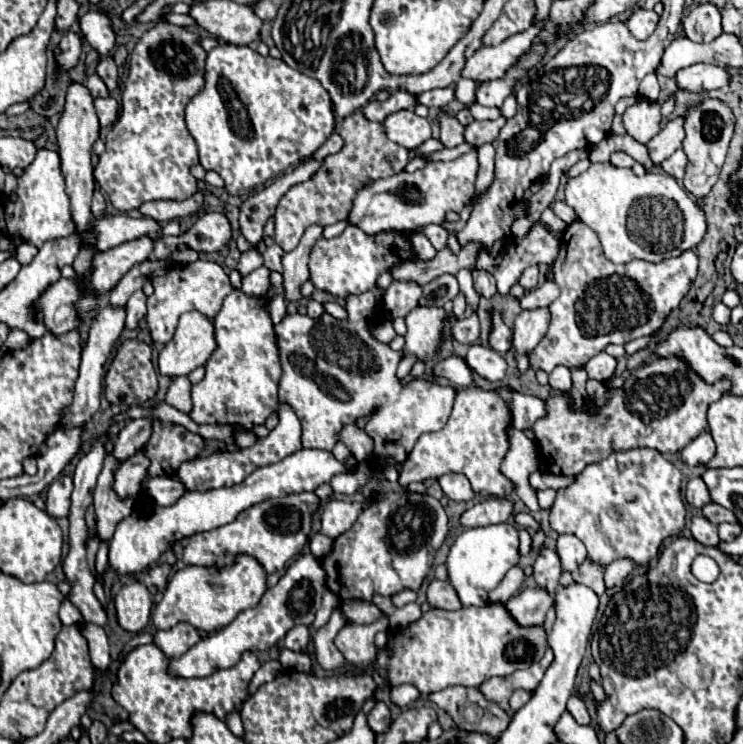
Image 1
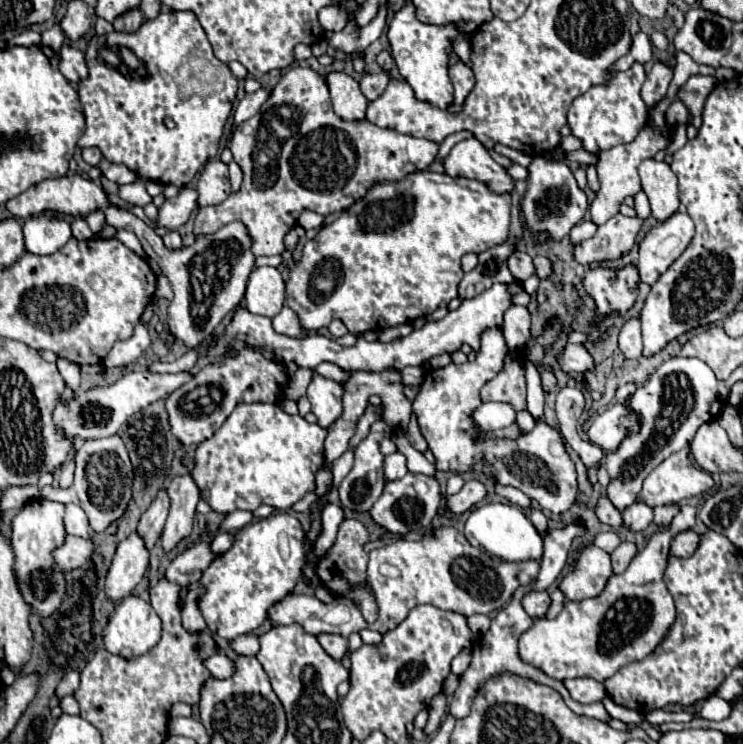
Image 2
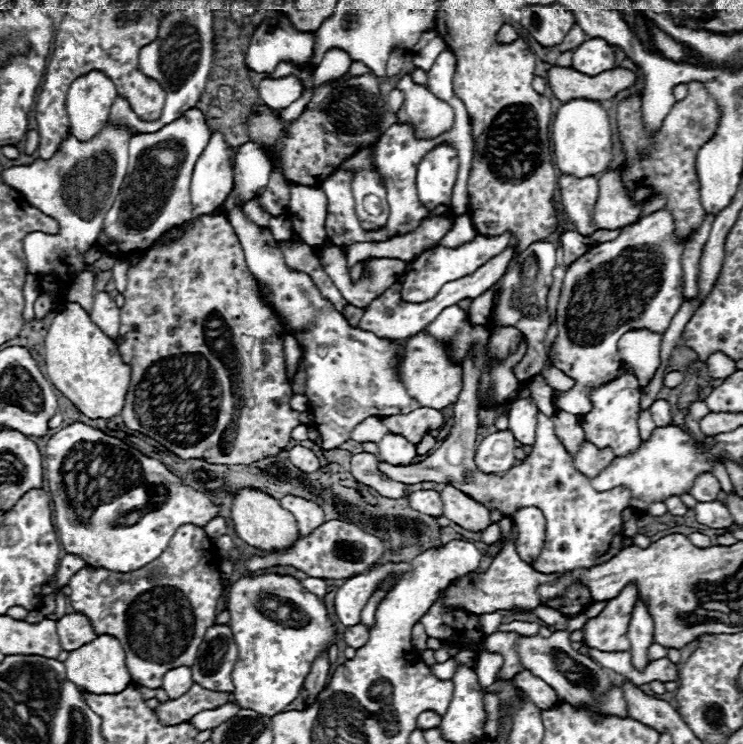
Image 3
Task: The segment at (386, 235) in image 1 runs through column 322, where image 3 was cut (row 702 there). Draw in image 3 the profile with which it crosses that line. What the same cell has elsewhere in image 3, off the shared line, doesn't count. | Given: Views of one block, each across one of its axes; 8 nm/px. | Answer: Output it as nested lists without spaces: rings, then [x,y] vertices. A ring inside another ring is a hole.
[[[254,574],[254,576],[242,576],[242,578],[238,578],[234,584],[228,586],[226,610],[230,612],[230,622],[228,622],[228,626],[230,626],[230,630],[232,630],[234,642],[238,644],[238,660],[236,660],[234,670],[232,670],[232,680],[234,680],[234,686],[236,686],[236,690],[234,690],[236,702],[238,702],[242,708],[250,708],[250,710],[254,710],[254,712],[258,712],[258,714],[262,714],[262,716],[274,716],[274,714],[282,712],[282,710],[300,694],[300,688],[302,688],[302,684],[304,684],[304,680],[306,680],[306,676],[308,676],[308,672],[310,672],[310,668],[312,668],[312,662],[316,660],[316,656],[318,656],[324,648],[330,648],[330,644],[334,642],[334,634],[336,634],[336,632],[334,632],[332,620],[328,618],[328,610],[326,610],[324,602],[322,602],[318,596],[310,594],[310,592],[300,584],[300,580],[296,580],[294,576],[288,576],[288,574],[260,574],[260,576]]]

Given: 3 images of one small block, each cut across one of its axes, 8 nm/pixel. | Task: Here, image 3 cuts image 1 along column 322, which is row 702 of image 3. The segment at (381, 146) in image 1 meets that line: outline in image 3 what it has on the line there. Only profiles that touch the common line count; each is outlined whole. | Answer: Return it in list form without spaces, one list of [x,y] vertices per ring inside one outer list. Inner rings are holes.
[[[192,684],[186,694],[162,702],[154,712],[164,726],[172,726],[188,722],[194,714],[202,710],[220,708],[226,702],[228,702],[226,692],[206,692],[206,688],[202,688],[200,684]]]

